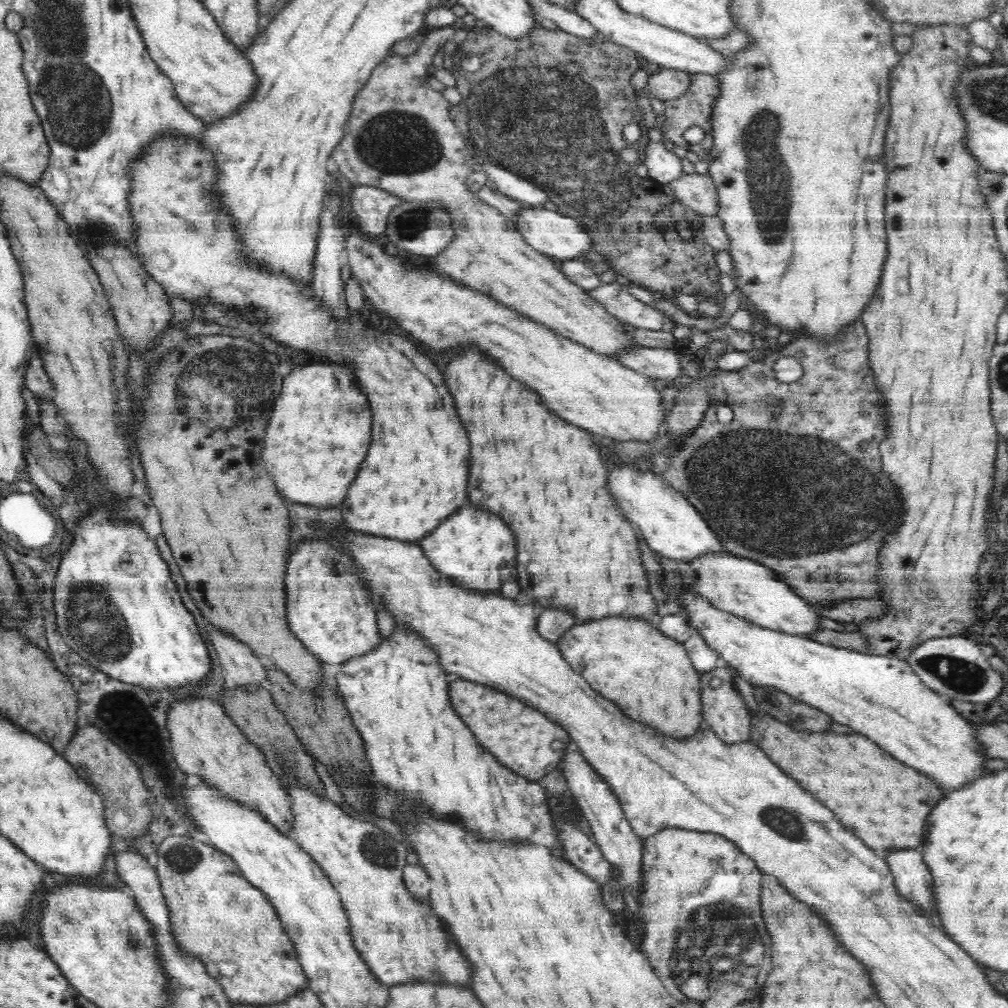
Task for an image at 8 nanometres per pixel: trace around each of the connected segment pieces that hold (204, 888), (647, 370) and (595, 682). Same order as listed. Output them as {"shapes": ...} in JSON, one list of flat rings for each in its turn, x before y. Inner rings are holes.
{"shapes":[[[168,835,159,844,155,861,170,908,174,938,182,950,202,960,207,973,226,990,230,1001,254,1005,283,1001,286,994,308,988,294,943,285,933,274,905,262,890,246,880,230,855,192,836],[218,958,236,961,238,972,234,977,222,978,218,974,216,962,212,962]],[[634,346,634,349,622,350,621,354,616,354,613,358,632,370,649,376,652,380,663,380,674,384,674,380,678,380,682,376,680,353,678,353,677,348]],[[608,616,602,620,590,620,578,626,570,626,557,640,557,647,566,662,594,686,606,698,614,698,626,714,634,714,634,718,642,718,644,724,654,730,678,738,694,736,702,724,701,713,701,681,700,673,694,668,687,650,682,643,666,636,658,629,657,623,646,622,642,618,626,618,626,616]]]}

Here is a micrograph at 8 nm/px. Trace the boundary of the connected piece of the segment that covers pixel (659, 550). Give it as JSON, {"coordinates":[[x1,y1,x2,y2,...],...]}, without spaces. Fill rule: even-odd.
{"coordinates":[[619,464,609,473,609,490,617,499,618,510,634,524,649,546,649,551,677,563,693,562,704,554,725,552,721,539,710,529,696,507,661,476]]}

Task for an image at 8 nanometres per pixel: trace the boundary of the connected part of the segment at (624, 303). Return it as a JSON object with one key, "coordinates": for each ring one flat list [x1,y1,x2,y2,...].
{"coordinates":[[603,284,600,288,586,292,621,322,638,329,662,331,662,326,665,324,664,313,634,298,620,284]]}

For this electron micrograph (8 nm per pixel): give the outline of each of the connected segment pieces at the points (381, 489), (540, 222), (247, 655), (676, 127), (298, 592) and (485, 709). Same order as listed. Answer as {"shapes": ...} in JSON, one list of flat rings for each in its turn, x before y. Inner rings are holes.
{"shapes":[[[180,134,158,137,133,160,129,173,131,193,128,202,133,216,136,257,150,278,162,285,166,296,182,298,194,306,206,306,206,300,210,300,244,316,248,312,264,312,268,314,268,320,260,320,260,326,272,340,290,348,318,352,318,356,324,356,328,362,342,362,348,368,354,368,360,388,370,402,374,420,370,452,362,462,358,478,354,480,354,486,350,486,346,500,338,506,347,528,364,535,420,542,445,520,446,514,456,512,456,508,466,502,470,470,468,432,456,414,454,400,432,358,406,336,366,326,360,314,350,314,348,320,342,322,332,318,332,308,328,310,322,298,312,298,312,285,301,286,294,278,266,267,248,266,242,256,241,234,236,230,236,221,226,209,222,209,214,195,220,174,217,158,202,146,201,138]],[[524,206,522,212,513,220,515,228,526,239,526,242,530,243,530,246,555,261,574,261,574,258,582,258,588,254,588,250,592,250,590,232,585,229,582,222,563,215,559,211]],[[214,626,208,636,222,668,228,672,232,682,236,685,266,685,268,688,268,683,263,684,268,682,268,667,264,659,254,655,246,643]],[[691,74,693,78,690,89,686,94,680,98,674,98,664,101,665,113,659,121,659,129,663,136,672,141,675,146,682,146,690,152,697,154,701,160,708,163,710,154,713,153,713,130,712,130,712,117,714,111,714,102,719,98,718,94,721,93,721,86,718,86,718,79,709,76,708,74],[691,126,700,126,705,132,705,137,697,144,688,143,682,134]],[[304,540,292,548,285,566,285,607,289,629,301,640,308,652,321,662,342,664,346,658,357,657,373,649,380,642,377,626,377,606,373,603,370,590,366,589,365,578,354,562,344,554,340,546,328,540]],[[459,678,450,684,449,692,450,696,454,694,454,706,458,706,458,714,462,710,462,718,466,718,466,722,474,726,474,734,482,738,482,746,486,746,486,750,494,750,494,754,498,754,498,758,502,758,502,762,506,762,506,766,510,766,515,774,538,782,561,765,566,752,564,748,556,750,552,744,558,740,562,742,568,736,566,728,559,723,555,723,523,700,484,683]]]}

